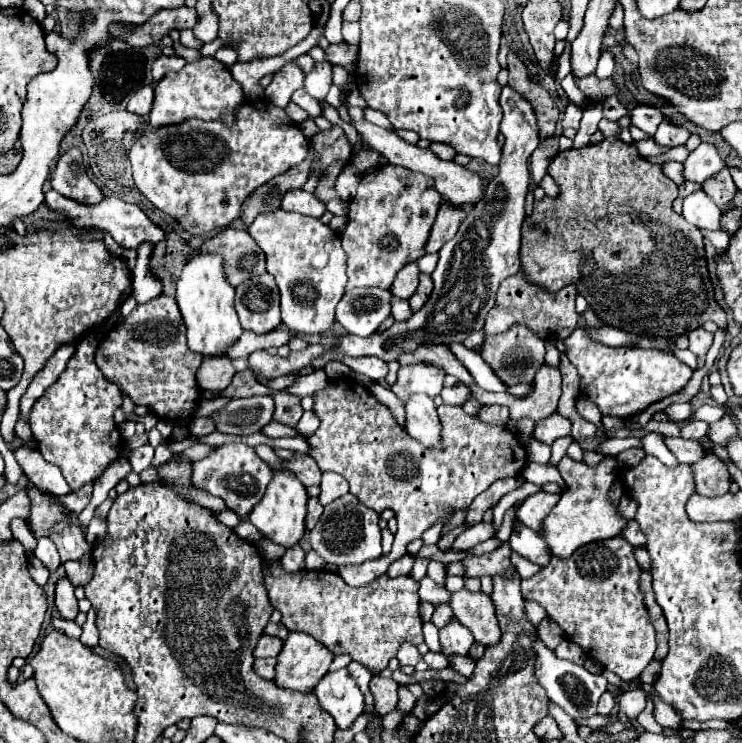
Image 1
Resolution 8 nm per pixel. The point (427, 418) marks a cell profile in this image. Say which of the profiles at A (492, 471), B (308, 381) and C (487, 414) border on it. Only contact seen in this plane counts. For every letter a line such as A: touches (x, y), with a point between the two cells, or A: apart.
A: touches (419, 441)
B: apart
C: apart

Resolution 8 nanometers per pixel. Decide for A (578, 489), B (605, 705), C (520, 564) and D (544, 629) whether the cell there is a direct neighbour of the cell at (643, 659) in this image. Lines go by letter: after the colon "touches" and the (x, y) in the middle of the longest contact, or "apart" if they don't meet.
A: touches (583, 545)
B: apart
C: touches (532, 575)
D: touches (557, 624)

